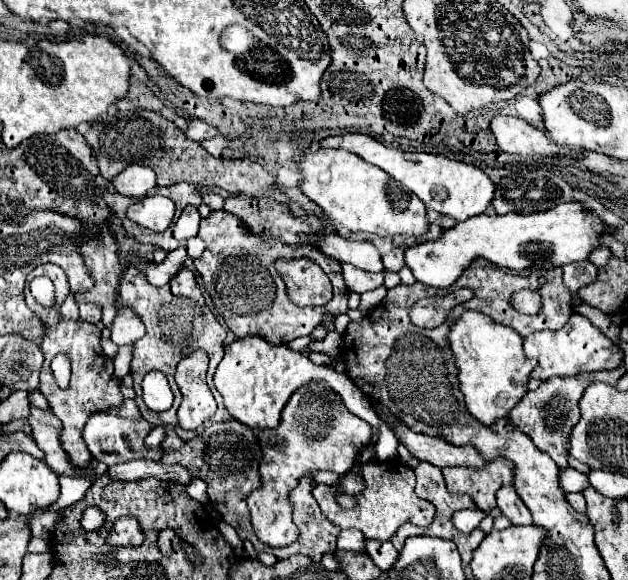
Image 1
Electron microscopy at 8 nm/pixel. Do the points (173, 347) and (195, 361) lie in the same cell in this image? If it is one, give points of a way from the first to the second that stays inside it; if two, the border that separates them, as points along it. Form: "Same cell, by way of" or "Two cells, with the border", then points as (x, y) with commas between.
Two cells, with the border (216, 412), (218, 408), (217, 402), (206, 380), (208, 355), (205, 350), (190, 350), (190, 353), (179, 361), (175, 373)

